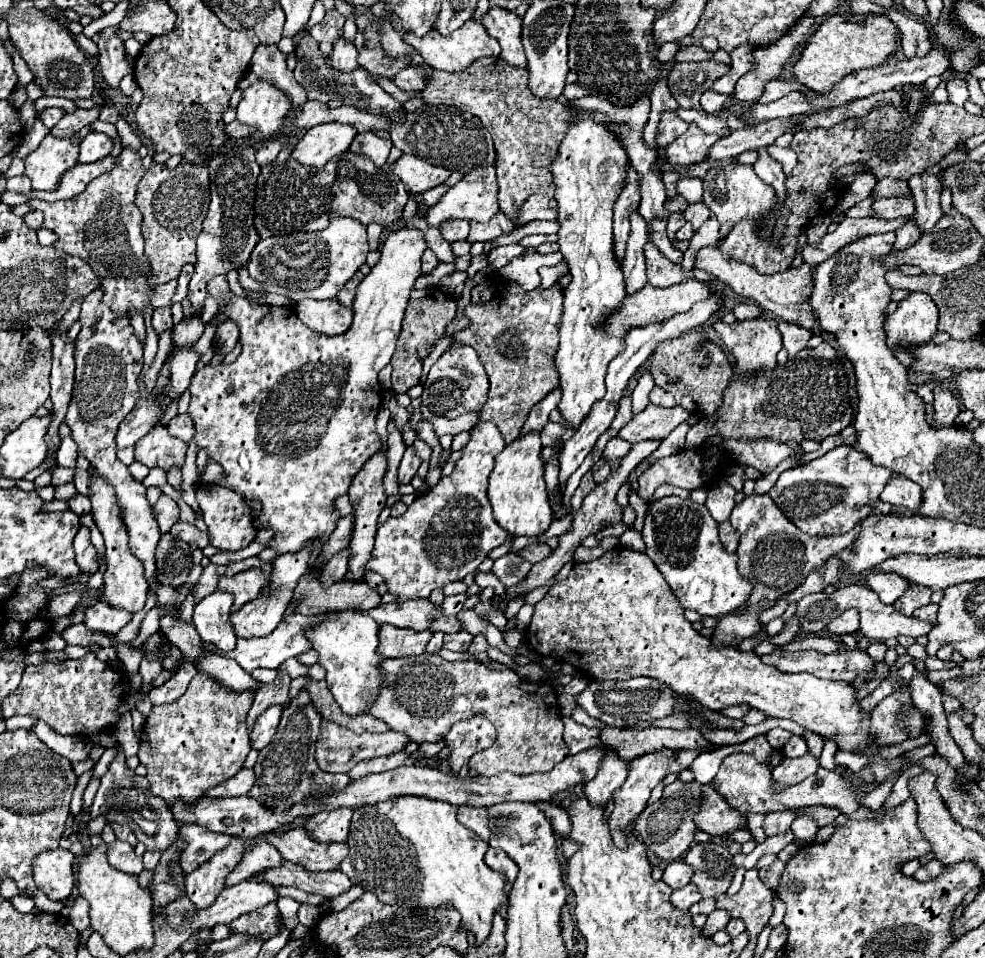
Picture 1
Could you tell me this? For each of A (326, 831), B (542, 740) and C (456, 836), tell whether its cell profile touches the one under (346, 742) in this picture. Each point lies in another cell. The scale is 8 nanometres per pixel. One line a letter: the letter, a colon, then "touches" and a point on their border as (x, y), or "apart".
A: apart
B: touches (402, 732)
C: apart

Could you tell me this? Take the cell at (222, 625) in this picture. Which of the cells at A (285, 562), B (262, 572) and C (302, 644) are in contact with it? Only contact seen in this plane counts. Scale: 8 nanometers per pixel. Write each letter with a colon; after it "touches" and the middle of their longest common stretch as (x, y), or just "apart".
A: touches (232, 626)
B: touches (231, 594)
C: touches (219, 648)

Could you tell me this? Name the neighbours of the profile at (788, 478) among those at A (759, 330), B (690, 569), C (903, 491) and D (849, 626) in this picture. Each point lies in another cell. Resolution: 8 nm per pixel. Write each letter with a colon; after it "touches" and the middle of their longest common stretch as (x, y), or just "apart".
A: apart
B: apart
C: touches (885, 485)
D: apart

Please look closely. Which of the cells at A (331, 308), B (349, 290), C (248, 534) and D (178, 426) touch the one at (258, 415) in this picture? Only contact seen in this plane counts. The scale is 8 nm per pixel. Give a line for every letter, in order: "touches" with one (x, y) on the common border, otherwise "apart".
A: touches (322, 332)
B: touches (355, 290)
C: touches (232, 491)
D: touches (192, 423)

